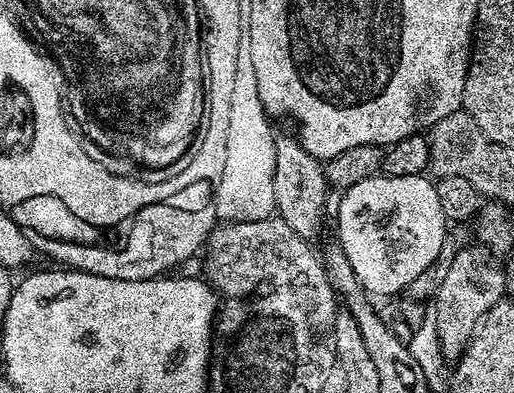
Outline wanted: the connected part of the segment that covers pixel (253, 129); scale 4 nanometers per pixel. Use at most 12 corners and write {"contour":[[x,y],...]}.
{"contour":[[250,38],[238,42],[221,221],[276,212],[277,137],[258,98]]}

